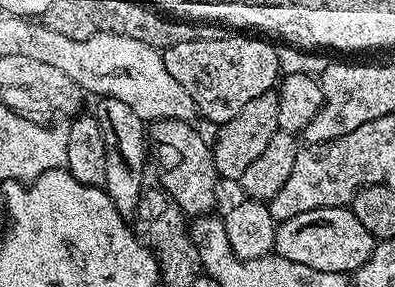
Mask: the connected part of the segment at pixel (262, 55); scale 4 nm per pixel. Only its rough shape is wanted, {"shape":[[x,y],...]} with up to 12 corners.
{"shape":[[227,33],[162,48],[212,125],[280,82],[266,38]]}

